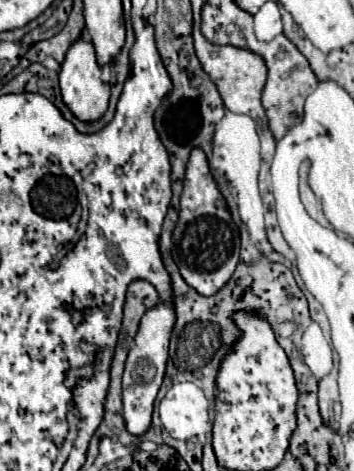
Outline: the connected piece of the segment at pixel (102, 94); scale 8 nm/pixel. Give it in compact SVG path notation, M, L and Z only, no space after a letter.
M77 38L71 48L65 54L65 60L59 70L59 82L61 82L61 94L63 102L69 106L69 110L85 122L93 122L101 118L109 104L109 84L101 80L101 68L95 60L95 48L89 40Z

